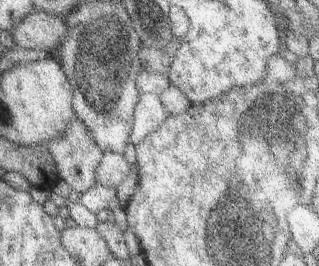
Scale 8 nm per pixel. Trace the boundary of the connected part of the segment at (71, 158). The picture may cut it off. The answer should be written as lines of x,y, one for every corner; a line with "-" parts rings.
77,118
67,124
61,139
46,142
45,148
53,160
56,179
63,180
72,192
80,194
95,184
95,167
102,152

